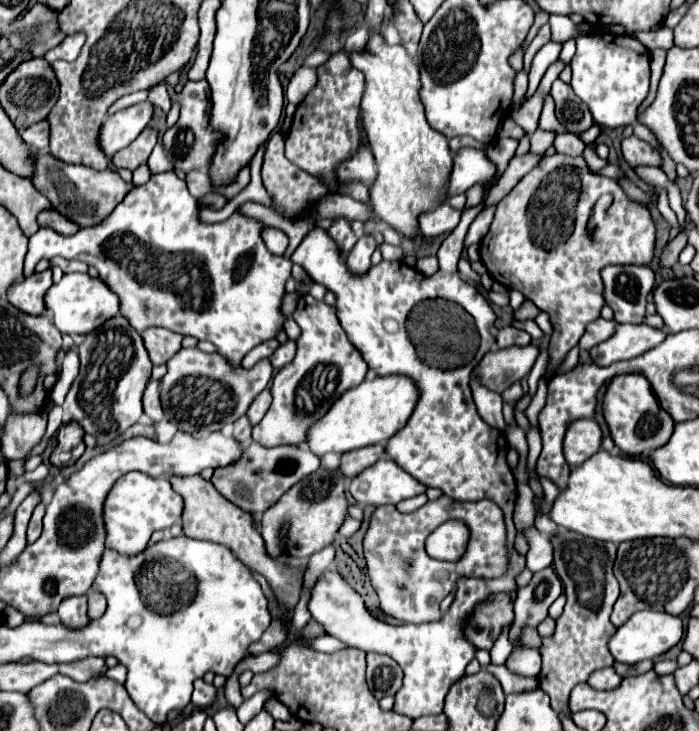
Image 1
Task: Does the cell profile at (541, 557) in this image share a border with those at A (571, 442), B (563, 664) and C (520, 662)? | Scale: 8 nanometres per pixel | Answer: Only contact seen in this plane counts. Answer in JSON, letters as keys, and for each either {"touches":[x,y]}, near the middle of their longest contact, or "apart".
{"A":"apart","B":{"touches":[552,551]},"C":"apart"}

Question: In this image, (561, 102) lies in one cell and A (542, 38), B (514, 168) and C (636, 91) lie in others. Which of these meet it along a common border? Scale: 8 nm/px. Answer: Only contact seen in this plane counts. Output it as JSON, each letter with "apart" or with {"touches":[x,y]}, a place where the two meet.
{"A":"apart","B":"apart","C":{"touches":[583,102]}}

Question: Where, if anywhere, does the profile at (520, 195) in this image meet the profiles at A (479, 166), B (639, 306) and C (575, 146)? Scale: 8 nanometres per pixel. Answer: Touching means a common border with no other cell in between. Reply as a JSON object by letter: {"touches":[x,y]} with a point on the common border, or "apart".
{"A":"apart","B":{"touches":[614,264]},"C":{"touches":[569,154]}}

